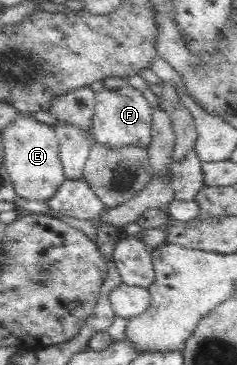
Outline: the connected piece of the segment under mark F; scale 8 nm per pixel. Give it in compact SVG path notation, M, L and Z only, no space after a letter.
M123 78L123 84L118 89L96 92L96 107L90 120L89 136L97 144L109 148L133 145L141 150L149 149L152 141L150 121L152 107L148 103L149 99L148 94L135 89L127 83L126 78Z

